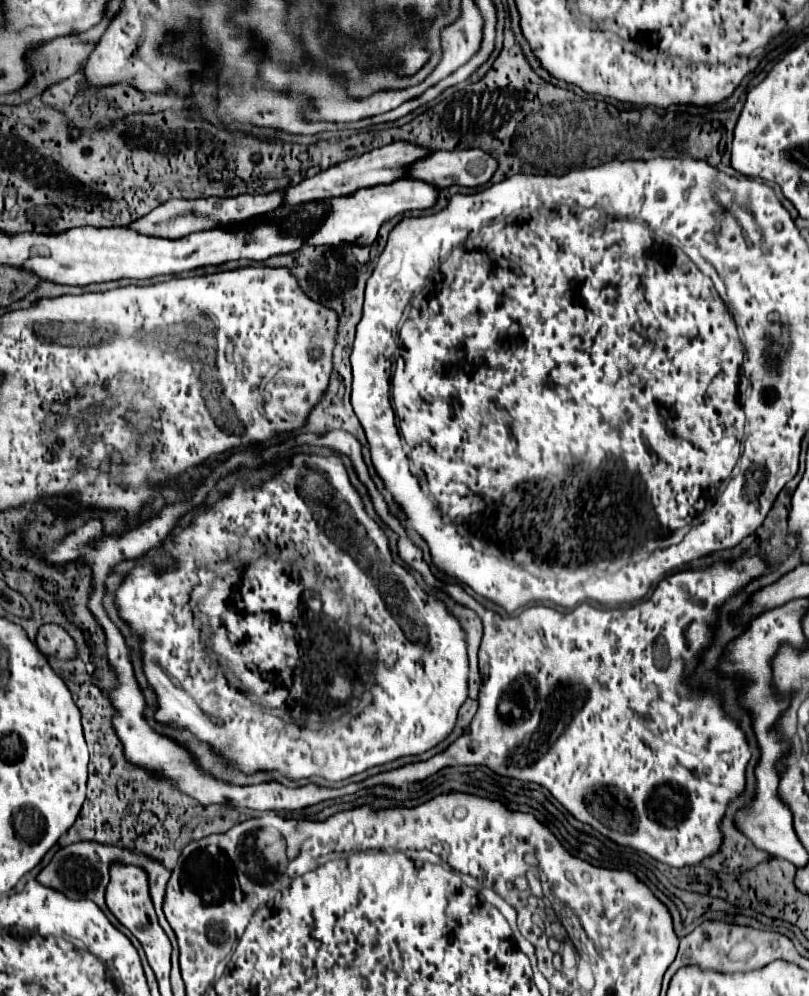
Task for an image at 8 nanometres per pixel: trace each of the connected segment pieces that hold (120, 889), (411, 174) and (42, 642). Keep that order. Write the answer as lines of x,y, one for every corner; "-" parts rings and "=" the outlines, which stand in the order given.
113,863
111,867
111,881
106,888
105,902
109,911
119,919
121,925
125,925
143,945
145,955
149,959
149,965
153,967
157,979
169,979
171,971
171,941
157,923
157,915
153,909
153,901
149,895
149,877
147,871
135,865
125,863
=
469,149
469,151
435,151
429,153
425,159
417,159
407,167
407,177
425,181
437,189
449,187
449,185
465,185
465,187
477,187
491,179
493,169
497,167
497,161
491,155
485,155
481,149
=
45,623
37,631
37,647
43,655
55,655
57,659
69,661
77,657
75,639
67,633
65,627
57,623

